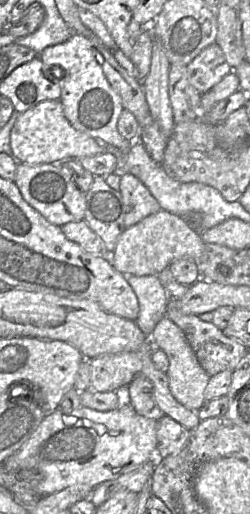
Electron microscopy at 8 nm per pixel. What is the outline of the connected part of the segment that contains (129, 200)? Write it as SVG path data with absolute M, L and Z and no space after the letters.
M128 171L121 173L119 191L125 205L124 225L132 226L161 207L143 182Z

